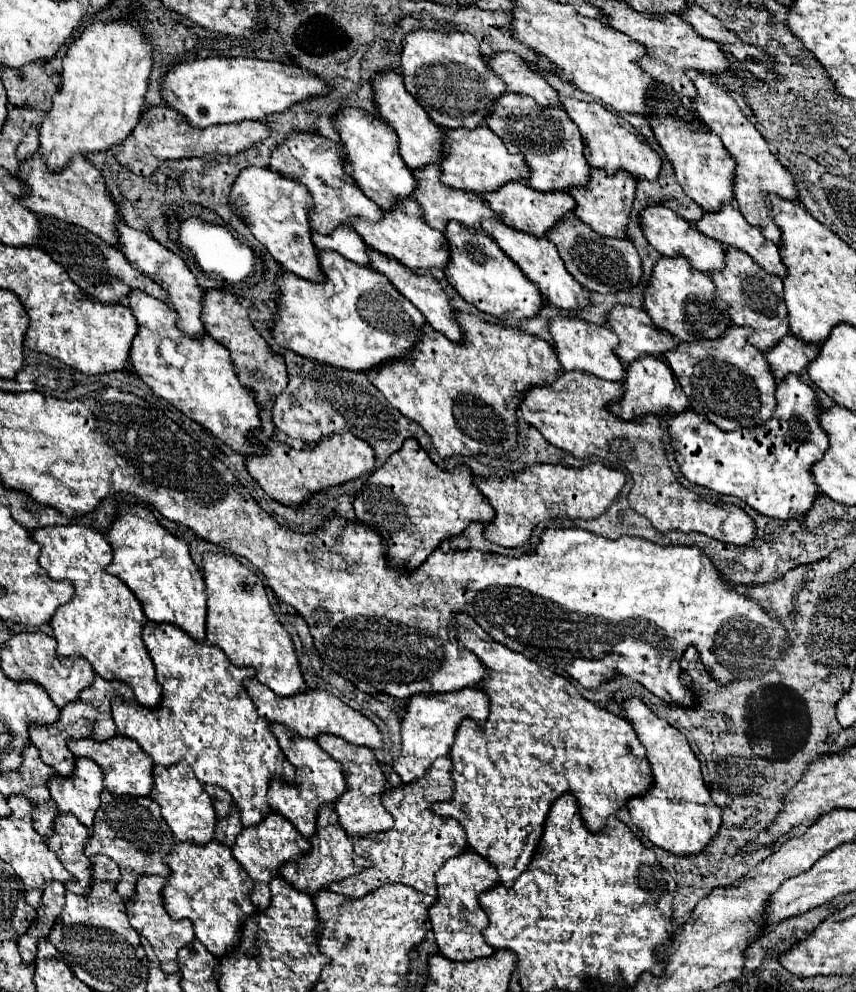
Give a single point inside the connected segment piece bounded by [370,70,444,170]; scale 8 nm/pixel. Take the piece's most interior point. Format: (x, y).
(420, 139)

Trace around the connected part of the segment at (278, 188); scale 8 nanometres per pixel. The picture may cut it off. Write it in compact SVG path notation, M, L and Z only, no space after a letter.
M250 166L238 174L230 198L236 214L246 222L254 238L268 248L272 258L282 268L312 282L324 280L324 274L318 268L318 250L310 240L308 212L312 206L312 198L306 192L306 186L302 186L300 182L292 182L290 178L284 178L274 170Z

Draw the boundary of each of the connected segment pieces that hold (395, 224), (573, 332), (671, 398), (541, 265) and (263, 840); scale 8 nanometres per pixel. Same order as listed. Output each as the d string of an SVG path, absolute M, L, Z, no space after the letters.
M402 200L396 208L384 210L382 222L362 222L362 218L354 218L352 228L358 232L358 236L374 250L402 262L404 266L412 270L428 270L428 268L444 268L448 264L450 252L446 244L446 236L440 230L430 228L422 216L420 206L416 200Z
M556 316L550 320L550 336L554 340L554 350L558 356L558 362L564 370L582 370L590 372L598 378L610 380L610 382L622 382L624 380L624 366L614 354L614 346L618 344L618 336L610 328L600 328L596 324L584 322L580 318L570 316Z
M638 358L638 362L634 362L634 366L626 366L626 380L624 380L624 394L618 402L614 402L610 408L610 412L614 412L618 418L622 420L632 420L640 414L652 412L652 414L664 414L664 412L684 412L688 410L688 398L682 392L682 388L678 386L674 374L668 370L666 362L660 358Z
M482 222L482 226L486 226L486 230L490 230L490 238L500 246L500 250L512 258L512 262L524 272L524 276L534 282L542 294L542 298L562 310L576 310L582 308L584 304L588 304L588 292L568 274L568 270L564 268L562 258L558 256L556 246L546 240L546 238L534 238L532 234L522 234L510 226L506 226L504 222Z
M270 814L266 822L260 822L258 826L248 826L242 828L242 834L238 834L238 842L232 846L232 856L242 864L242 868L250 874L254 880L252 888L252 902L258 910L264 910L270 902L270 890L268 882L272 876L278 876L280 866L292 858L298 858L310 850L310 842L294 828L290 820L286 820L280 814Z

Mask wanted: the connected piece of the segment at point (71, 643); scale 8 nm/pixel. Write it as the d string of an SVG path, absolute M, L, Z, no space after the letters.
M42 526L42 528L34 528L30 530L30 536L34 538L34 542L40 544L40 566L46 570L46 574L52 580L68 580L74 586L74 598L66 604L62 604L50 626L54 632L54 640L58 642L58 654L62 656L84 656L96 674L100 674L106 680L122 680L128 686L132 686L136 698L140 704L144 706L158 706L160 698L162 698L162 690L160 684L156 680L156 670L152 664L152 658L142 642L142 626L146 622L142 606L138 602L138 598L130 592L130 588L116 576L108 574L106 568L112 562L112 548L108 546L104 534L88 528L88 526Z

